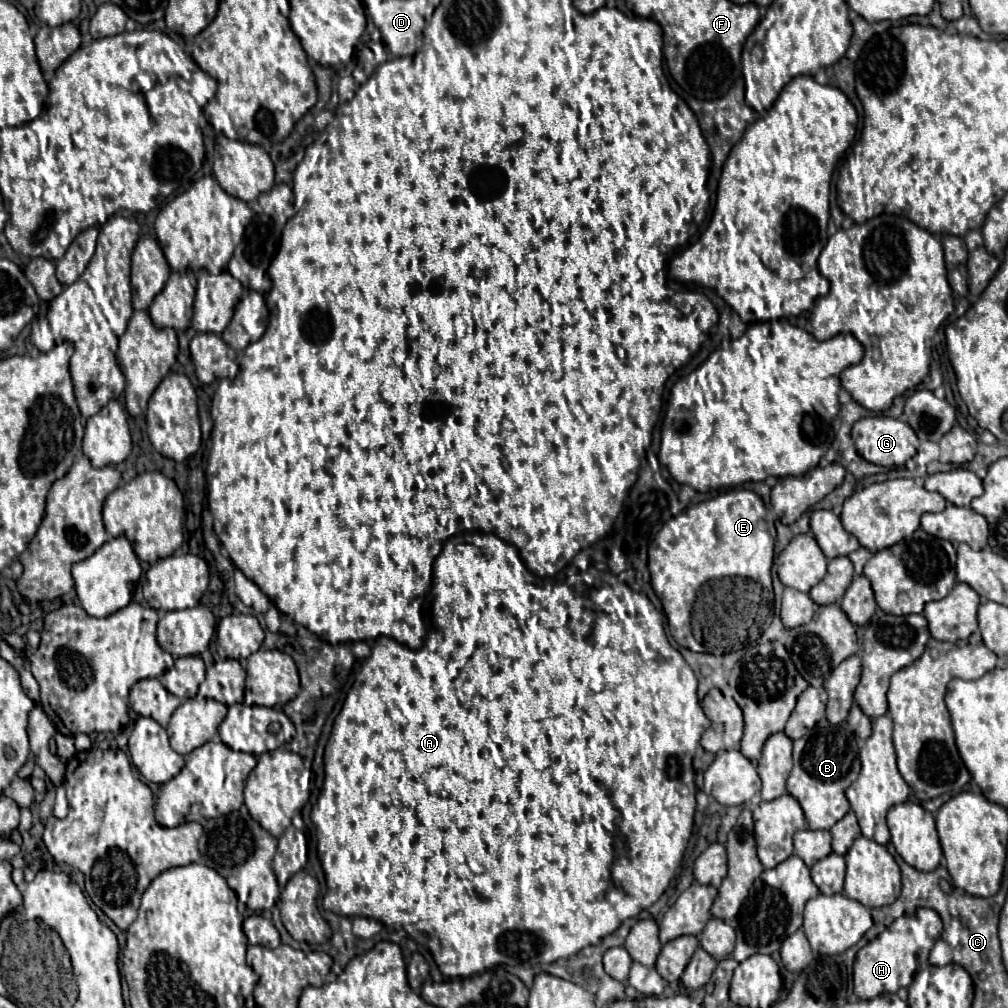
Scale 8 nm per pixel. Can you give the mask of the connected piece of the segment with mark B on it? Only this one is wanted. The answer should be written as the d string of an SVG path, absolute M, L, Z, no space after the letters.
M828 726L812 730L810 736L794 742L794 768L788 778L788 792L800 802L812 830L832 828L850 810L844 790L858 778L858 774L860 760L856 738L846 728Z

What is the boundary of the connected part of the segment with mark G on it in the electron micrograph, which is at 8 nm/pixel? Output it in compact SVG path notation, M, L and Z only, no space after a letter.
M872 416L852 426L852 440L862 458L880 466L902 466L916 450L914 430L896 418Z

